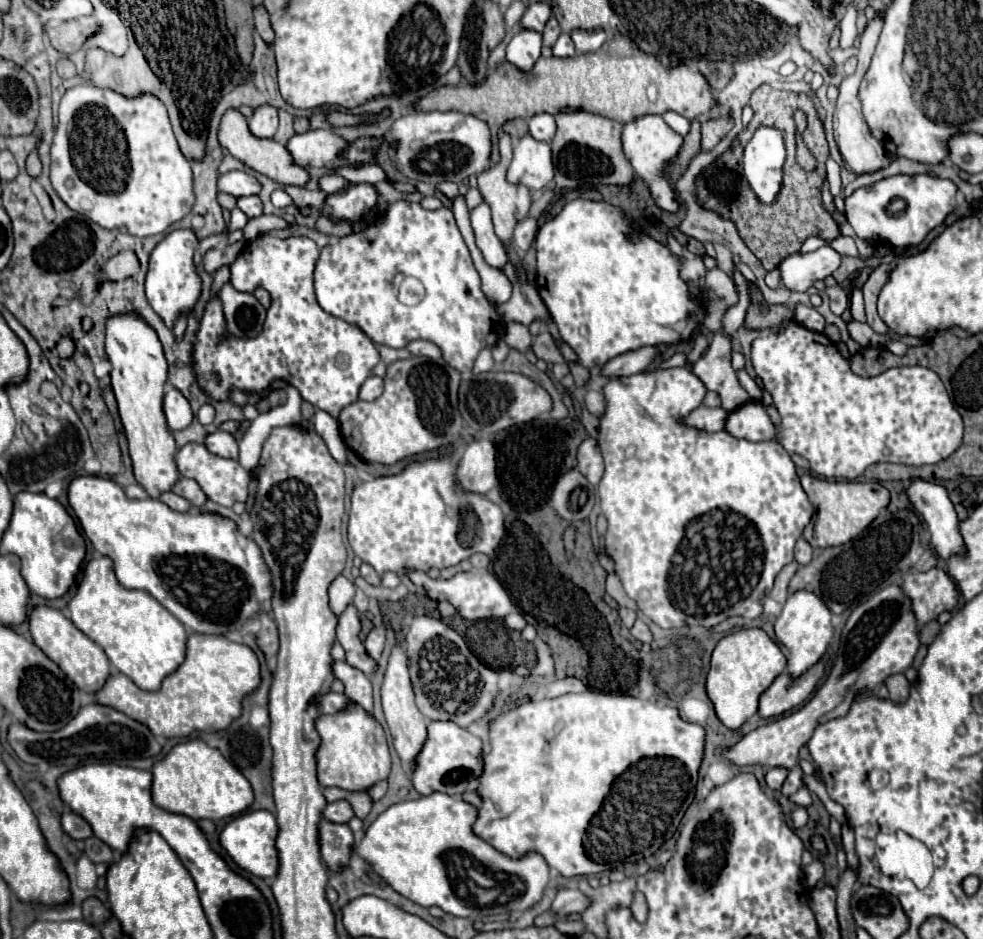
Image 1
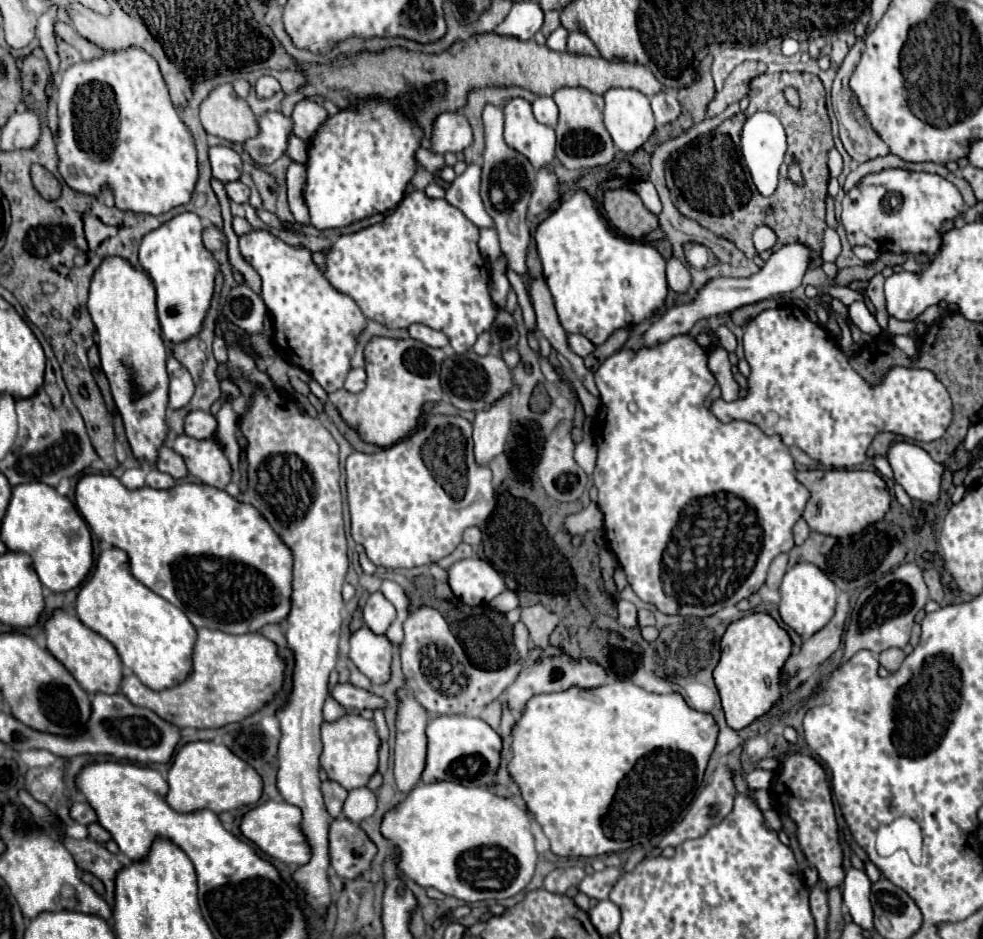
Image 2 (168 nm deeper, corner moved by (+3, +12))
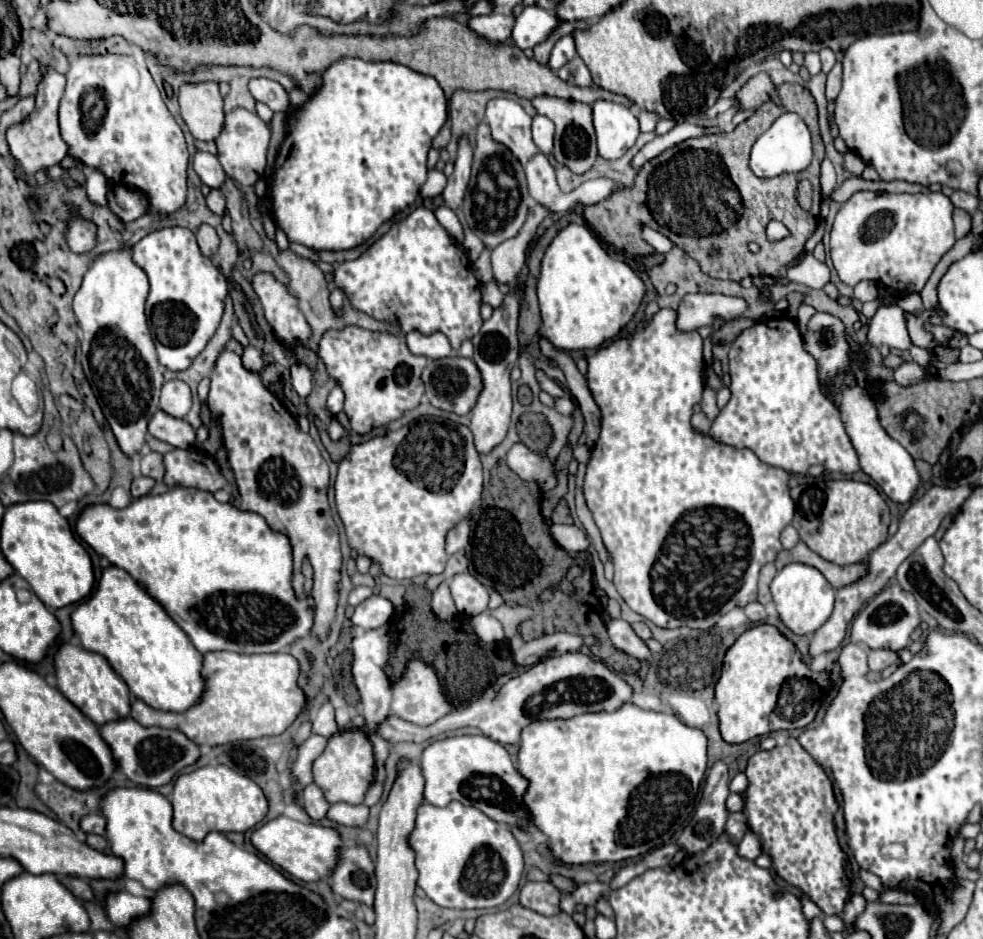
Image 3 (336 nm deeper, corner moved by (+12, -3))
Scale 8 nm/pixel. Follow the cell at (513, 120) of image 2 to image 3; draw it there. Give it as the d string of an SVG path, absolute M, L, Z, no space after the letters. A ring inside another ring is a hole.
M489 100L485 122L491 126L493 140L507 146L521 164L527 164L531 156L539 154L539 148L531 140L531 116L515 100Z

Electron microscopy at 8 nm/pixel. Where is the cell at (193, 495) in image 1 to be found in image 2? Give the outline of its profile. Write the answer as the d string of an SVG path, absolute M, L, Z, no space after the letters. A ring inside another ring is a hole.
M162 445L158 449L158 461L156 461L156 467L168 475L172 475L174 479L182 479L188 475L188 469L184 465L184 459L172 451L168 445Z

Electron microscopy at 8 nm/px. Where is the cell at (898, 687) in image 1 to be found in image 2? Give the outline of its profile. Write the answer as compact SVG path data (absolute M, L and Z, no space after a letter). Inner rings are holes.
M890 647L890 649L884 649L882 653L878 653L880 665L884 665L890 673L894 673L900 667L900 663L904 661L904 657L906 657L904 651L898 649L898 647Z

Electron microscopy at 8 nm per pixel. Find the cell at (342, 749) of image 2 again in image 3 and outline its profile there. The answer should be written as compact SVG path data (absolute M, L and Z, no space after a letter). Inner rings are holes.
M353 728L349 732L337 732L329 738L327 748L319 754L319 758L313 762L313 776L315 784L323 790L329 804L335 802L349 802L349 804L361 804L365 798L367 788L373 782L375 772L375 758L369 738Z

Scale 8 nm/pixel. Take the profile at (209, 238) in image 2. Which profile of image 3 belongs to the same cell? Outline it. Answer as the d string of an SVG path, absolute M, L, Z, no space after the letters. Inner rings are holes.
M203 224L203 226L199 228L199 232L197 232L197 244L199 244L199 250L203 252L203 256L211 258L211 256L217 252L217 248L219 248L217 232L215 232L211 226Z

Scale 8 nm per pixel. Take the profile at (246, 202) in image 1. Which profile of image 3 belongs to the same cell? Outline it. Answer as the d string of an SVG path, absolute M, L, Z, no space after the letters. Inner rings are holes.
M211 190L211 192L209 192L209 196L207 196L207 206L209 206L215 214L223 216L223 212L225 212L225 208L227 208L227 200L225 200L225 196L221 194L221 190Z

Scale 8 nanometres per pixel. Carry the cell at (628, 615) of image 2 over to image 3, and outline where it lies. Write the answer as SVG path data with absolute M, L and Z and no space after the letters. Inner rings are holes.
M621 618L611 620L607 624L607 632L609 632L609 638L615 644L615 648L635 656L637 660L647 660L651 656L645 642L633 632L633 628L625 620L621 620Z

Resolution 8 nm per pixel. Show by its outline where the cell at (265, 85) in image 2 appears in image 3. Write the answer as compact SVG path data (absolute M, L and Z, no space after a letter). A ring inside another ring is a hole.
M255 78L249 82L249 92L257 102L267 104L273 112L285 112L289 106L289 94L273 80Z

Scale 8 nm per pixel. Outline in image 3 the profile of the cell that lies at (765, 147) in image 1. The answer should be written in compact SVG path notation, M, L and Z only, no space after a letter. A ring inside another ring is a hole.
M789 112L789 114L783 114L777 122L773 122L773 126L755 140L755 144L751 148L749 168L759 178L773 178L773 176L779 176L785 172L801 172L809 166L809 162L811 162L809 130L797 114ZM789 122L795 122L795 130Z

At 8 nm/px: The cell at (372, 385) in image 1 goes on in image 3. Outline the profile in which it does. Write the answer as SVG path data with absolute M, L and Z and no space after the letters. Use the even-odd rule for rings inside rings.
M335 386L331 392L329 392L329 396L327 396L327 412L329 414L339 414L341 410L343 410L343 400L345 400L345 394L343 394L343 390L339 388L339 386Z

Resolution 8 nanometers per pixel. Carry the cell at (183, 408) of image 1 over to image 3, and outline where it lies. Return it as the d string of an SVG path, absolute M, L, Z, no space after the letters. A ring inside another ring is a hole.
M169 380L163 384L159 408L175 418L185 418L191 408L191 390L183 380Z

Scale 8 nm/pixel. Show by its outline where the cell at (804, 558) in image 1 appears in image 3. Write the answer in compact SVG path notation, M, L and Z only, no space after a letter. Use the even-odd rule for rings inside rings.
M787 526L783 532L781 532L781 544L785 550L791 550L795 544L799 542L799 534L793 526Z

